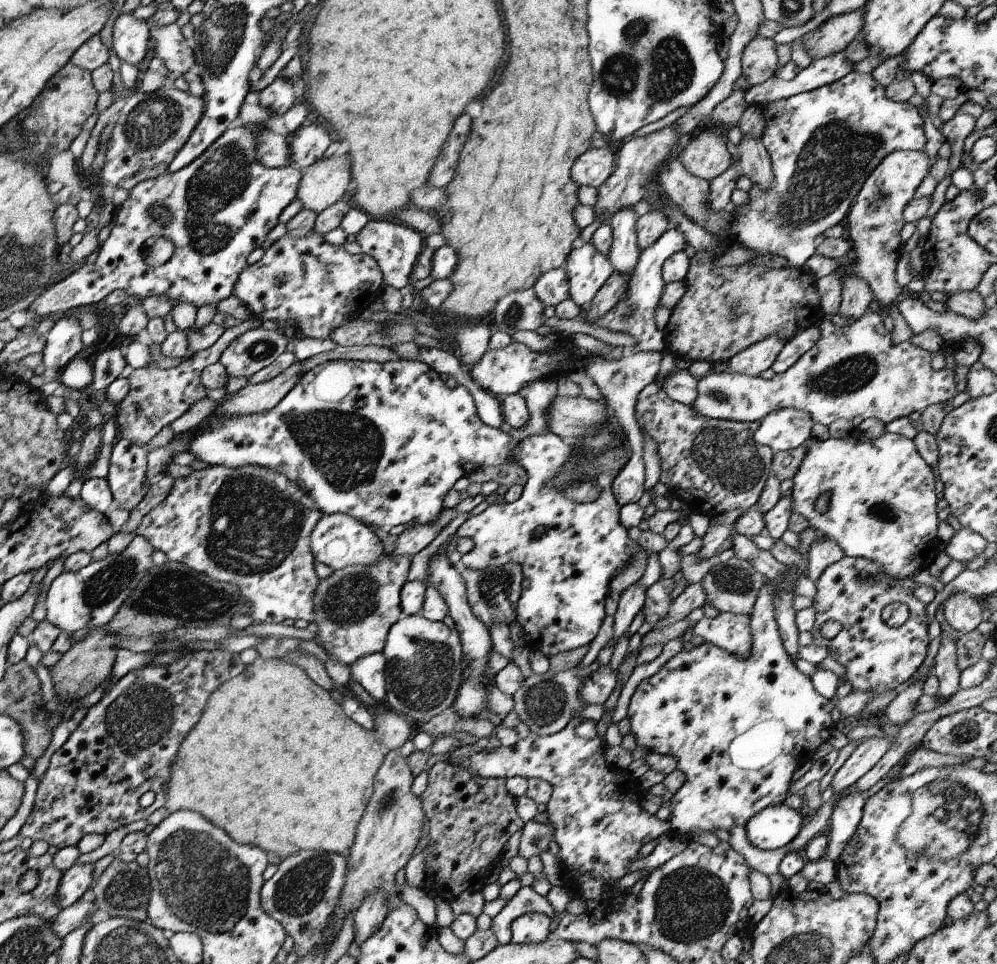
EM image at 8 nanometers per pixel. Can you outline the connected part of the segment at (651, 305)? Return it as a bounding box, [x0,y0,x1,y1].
[594,226,687,352]

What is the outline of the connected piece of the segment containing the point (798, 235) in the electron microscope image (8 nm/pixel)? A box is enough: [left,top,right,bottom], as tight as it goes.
[730,72,926,266]

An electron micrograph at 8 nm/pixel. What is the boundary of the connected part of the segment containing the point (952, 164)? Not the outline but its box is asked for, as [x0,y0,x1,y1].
[942,110,977,173]

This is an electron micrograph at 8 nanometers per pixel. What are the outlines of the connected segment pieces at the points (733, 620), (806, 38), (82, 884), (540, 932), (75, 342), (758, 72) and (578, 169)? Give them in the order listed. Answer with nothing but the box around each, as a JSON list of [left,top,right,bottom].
[[693,613,752,658],[802,6,864,60],[56,863,95,909],[509,912,554,944],[43,316,84,370],[742,36,778,87],[572,146,614,189]]

